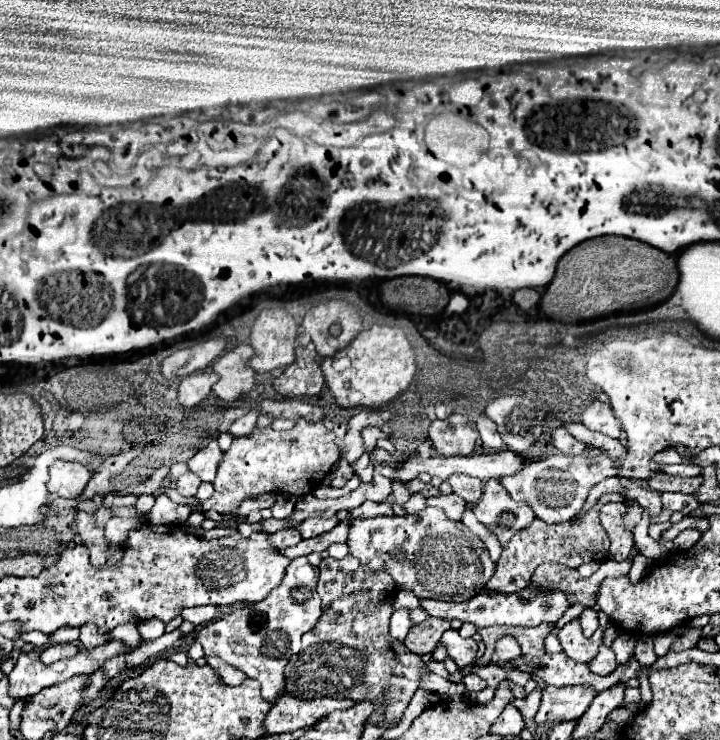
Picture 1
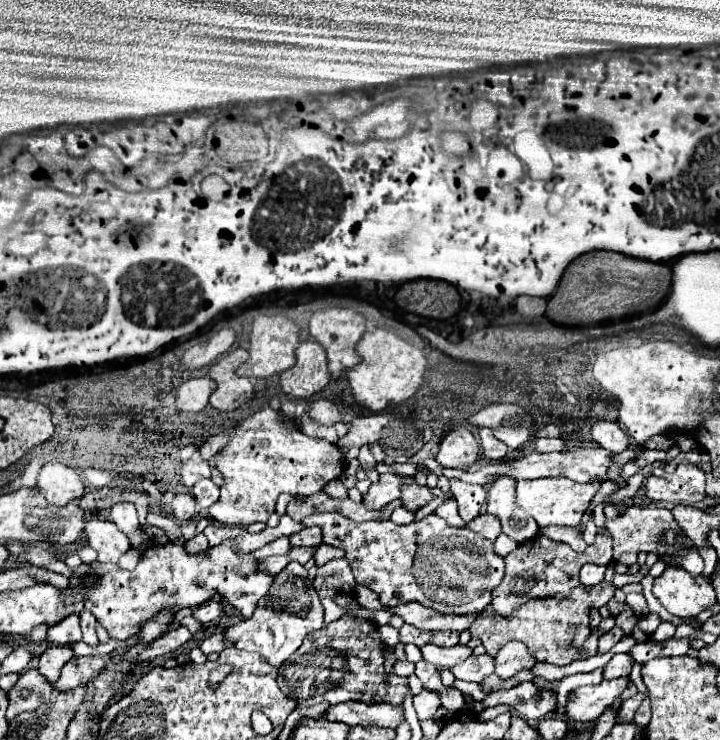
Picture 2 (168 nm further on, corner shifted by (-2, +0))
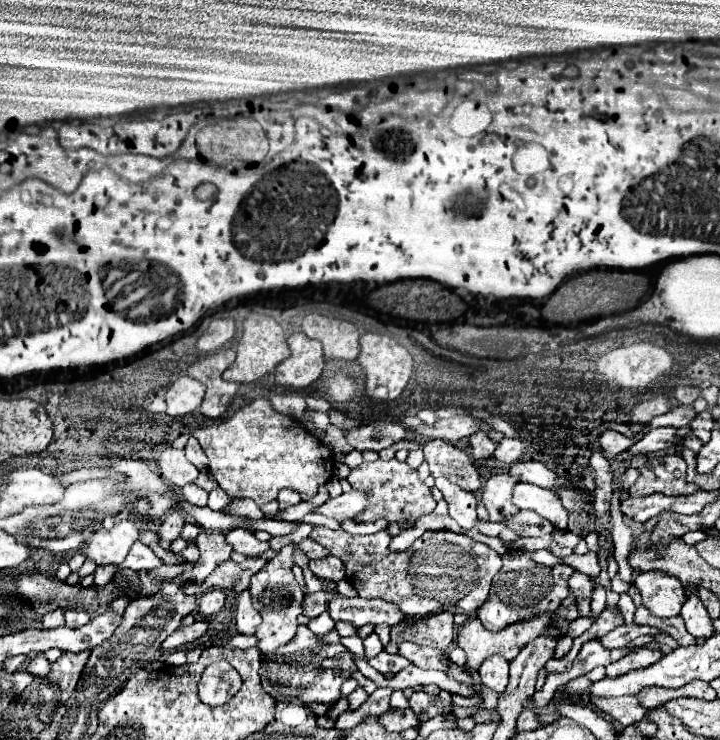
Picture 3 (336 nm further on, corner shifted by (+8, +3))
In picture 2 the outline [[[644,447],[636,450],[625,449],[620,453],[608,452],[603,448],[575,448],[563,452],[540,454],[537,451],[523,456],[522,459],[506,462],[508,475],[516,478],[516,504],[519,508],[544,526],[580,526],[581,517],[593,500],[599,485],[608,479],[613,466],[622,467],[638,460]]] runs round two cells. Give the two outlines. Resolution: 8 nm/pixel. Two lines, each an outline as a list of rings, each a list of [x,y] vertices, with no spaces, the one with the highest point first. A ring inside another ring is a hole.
[[[644,447],[636,450],[625,449],[620,453],[608,452],[603,448],[575,448],[573,450],[565,450],[563,452],[551,452],[540,454],[537,451],[531,452],[523,456],[522,459],[506,462],[508,467],[508,475],[516,480],[535,480],[538,478],[570,478],[574,482],[589,483],[592,481],[603,482],[608,479],[613,466],[622,467],[633,460],[638,460],[643,454]]]
[[[565,477],[521,479],[516,484],[516,504],[527,515],[531,516],[540,527],[557,525],[574,528],[580,526],[581,517],[597,494],[599,485],[598,481],[580,483]]]

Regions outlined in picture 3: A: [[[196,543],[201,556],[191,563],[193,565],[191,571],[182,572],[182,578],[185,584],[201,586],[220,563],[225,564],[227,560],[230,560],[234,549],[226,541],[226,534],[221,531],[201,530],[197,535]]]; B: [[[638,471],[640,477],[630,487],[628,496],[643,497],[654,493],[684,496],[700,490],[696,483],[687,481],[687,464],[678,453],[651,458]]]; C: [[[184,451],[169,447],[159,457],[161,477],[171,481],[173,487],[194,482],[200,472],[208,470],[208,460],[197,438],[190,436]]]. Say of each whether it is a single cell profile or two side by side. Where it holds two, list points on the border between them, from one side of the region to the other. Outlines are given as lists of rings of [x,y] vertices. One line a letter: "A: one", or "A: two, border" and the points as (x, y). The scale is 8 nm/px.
A: one
B: one
C: two, border (184, 449), (186, 457), (196, 466), (199, 472)

